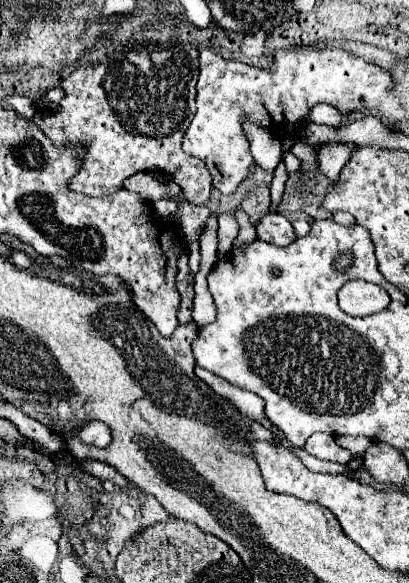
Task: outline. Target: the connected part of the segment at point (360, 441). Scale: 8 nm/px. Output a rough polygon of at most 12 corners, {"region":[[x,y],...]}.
{"region":[[337,436],[341,448],[363,458],[371,440],[365,436]]}

